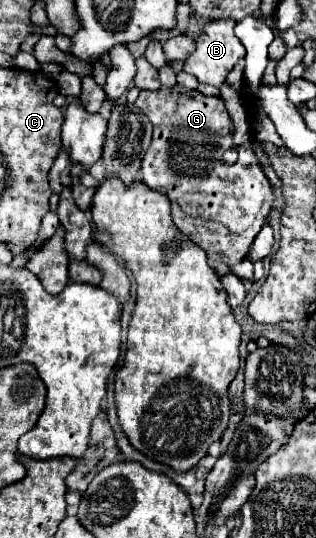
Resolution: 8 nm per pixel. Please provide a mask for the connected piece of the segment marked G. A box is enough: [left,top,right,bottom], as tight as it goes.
[136,84,274,266]

